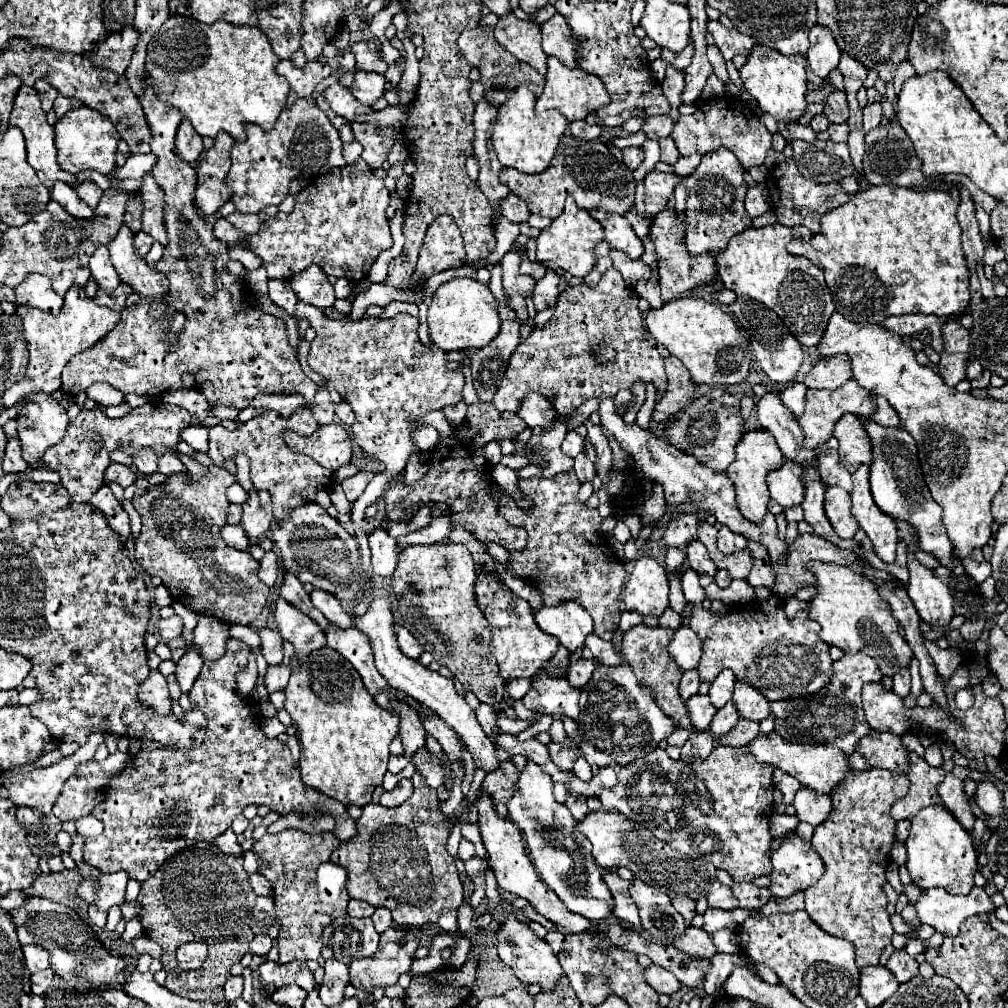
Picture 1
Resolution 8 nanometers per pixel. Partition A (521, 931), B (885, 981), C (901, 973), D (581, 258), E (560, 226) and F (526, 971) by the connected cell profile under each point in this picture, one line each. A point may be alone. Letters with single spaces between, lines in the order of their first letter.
A F
B
C
D E

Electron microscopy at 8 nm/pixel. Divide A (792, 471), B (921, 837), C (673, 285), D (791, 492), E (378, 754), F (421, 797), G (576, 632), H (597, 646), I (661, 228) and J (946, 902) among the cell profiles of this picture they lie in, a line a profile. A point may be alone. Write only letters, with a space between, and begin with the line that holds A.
A D
B
C I
E
F
G
H
J

